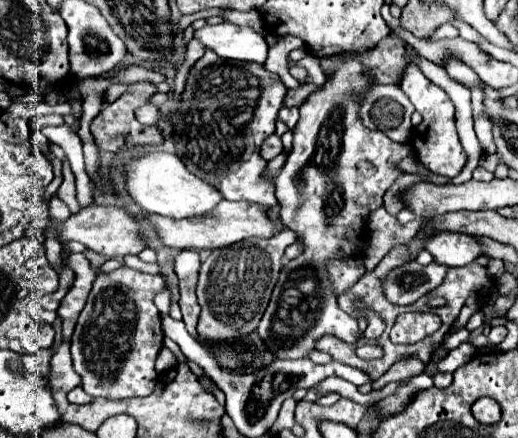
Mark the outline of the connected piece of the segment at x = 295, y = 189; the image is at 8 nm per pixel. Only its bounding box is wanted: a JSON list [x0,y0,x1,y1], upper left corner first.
[257,57,411,359]

